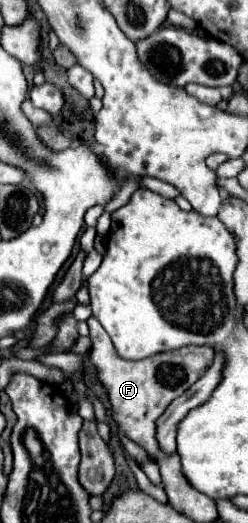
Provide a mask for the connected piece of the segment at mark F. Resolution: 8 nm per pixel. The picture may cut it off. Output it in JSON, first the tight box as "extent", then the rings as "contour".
{"extent":[88,317,214,459],"contour":[[[90,317],[88,327],[94,347],[88,353],[88,361],[96,367],[98,381],[104,385],[108,393],[108,403],[112,405],[112,417],[116,421],[118,431],[124,433],[130,441],[144,447],[152,455],[152,459],[158,459],[160,451],[156,449],[156,419],[176,397],[180,397],[190,385],[194,385],[206,373],[206,369],[212,365],[214,351],[210,347],[188,345],[176,351],[156,353],[146,359],[126,361],[116,355],[116,349],[108,339],[108,333],[98,323],[98,319]]]}

